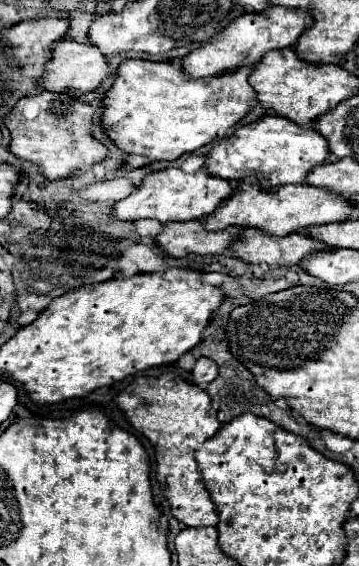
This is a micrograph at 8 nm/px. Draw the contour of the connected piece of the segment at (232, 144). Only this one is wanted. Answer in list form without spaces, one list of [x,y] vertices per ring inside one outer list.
[[[266,115],[256,123],[244,125],[236,129],[230,137],[222,139],[208,155],[206,155],[206,171],[216,177],[242,181],[248,175],[254,175],[262,185],[286,185],[286,183],[306,183],[308,173],[328,163],[330,149],[326,137],[322,137],[312,127],[302,127],[286,117]]]

